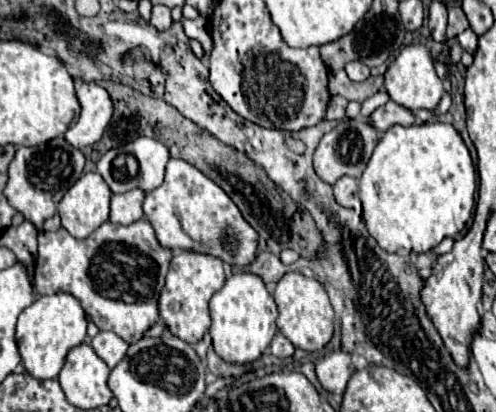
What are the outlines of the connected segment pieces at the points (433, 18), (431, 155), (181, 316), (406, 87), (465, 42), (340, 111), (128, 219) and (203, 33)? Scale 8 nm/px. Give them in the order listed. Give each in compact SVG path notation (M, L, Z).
M432 2L430 14L428 14L428 28L432 32L434 42L444 42L446 40L446 6L444 2Z
M432 122L432 124L412 124L408 128L404 126L392 126L390 130L386 130L378 142L378 146L374 148L374 154L364 170L364 174L358 178L358 188L360 188L360 202L362 202L362 218L364 218L364 224L366 224L366 230L368 234L380 244L380 248L384 248L386 252L400 252L400 250L406 250L406 252L416 252L416 254L422 254L422 252L430 252L436 244L440 244L444 238L448 236L456 236L458 232L464 230L466 222L470 220L472 216L472 210L474 210L474 192L476 192L476 170L472 166L472 158L470 158L470 152L468 148L464 146L460 134L456 132L456 128L452 124L442 124L442 122Z
M186 250L176 252L170 262L170 270L166 274L166 284L158 298L158 314L166 324L166 328L176 338L188 344L196 344L198 340L202 340L204 332L210 328L208 302L212 294L222 288L222 284L224 284L224 270L218 258Z
M410 44L398 54L394 64L386 70L384 88L388 90L390 100L398 102L400 106L406 106L408 110L416 110L416 108L436 110L436 106L444 94L442 80L436 76L434 60L430 56L430 50L424 44Z
M468 28L462 34L458 35L457 40L463 50L474 54L477 48L478 36Z
M334 96L328 104L328 110L326 110L326 118L328 120L342 120L346 116L346 104L348 100L342 98L342 96Z
M130 190L124 194L114 194L110 202L110 222L114 224L132 224L144 216L142 202L144 202L142 190Z
M198 16L195 20L183 19L182 25L185 34L190 39L197 39L204 49L203 59L208 59L213 49L213 41L208 29L208 20L202 16Z

